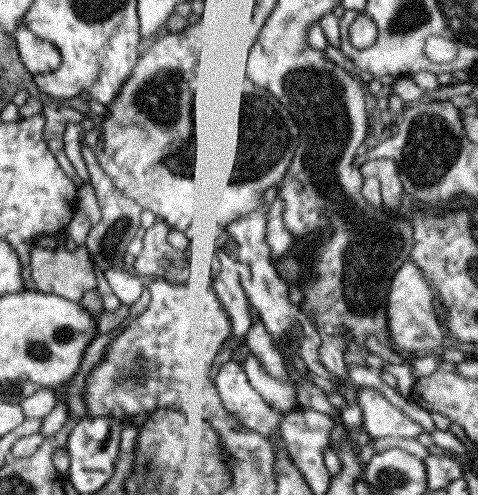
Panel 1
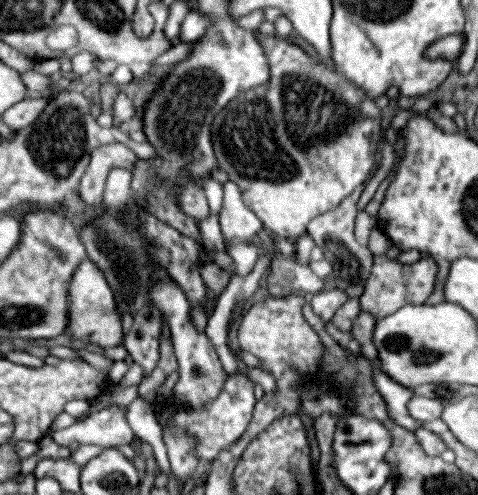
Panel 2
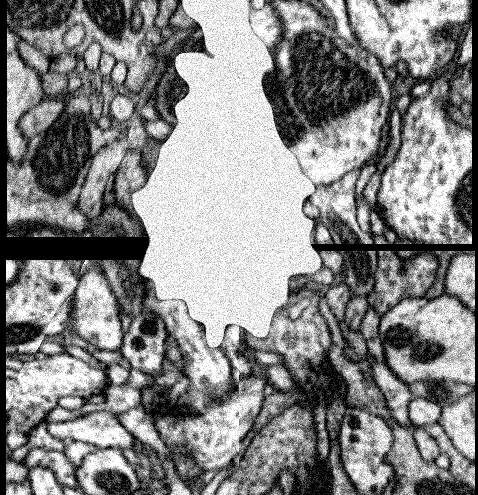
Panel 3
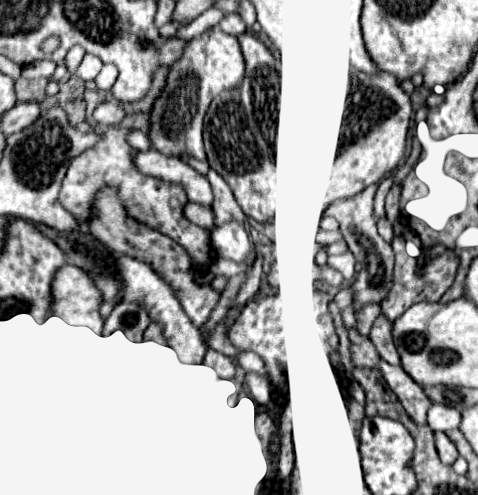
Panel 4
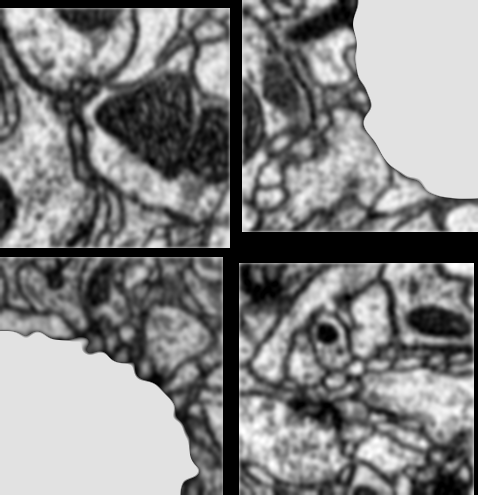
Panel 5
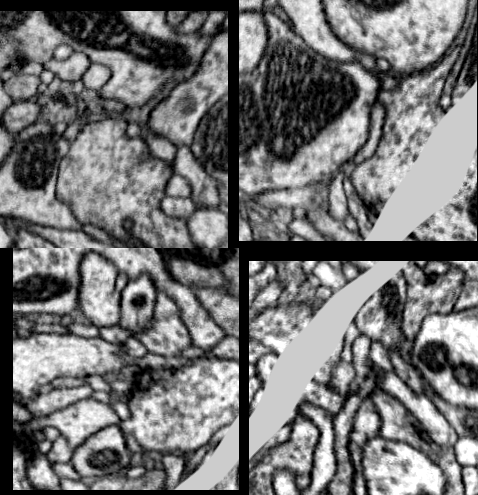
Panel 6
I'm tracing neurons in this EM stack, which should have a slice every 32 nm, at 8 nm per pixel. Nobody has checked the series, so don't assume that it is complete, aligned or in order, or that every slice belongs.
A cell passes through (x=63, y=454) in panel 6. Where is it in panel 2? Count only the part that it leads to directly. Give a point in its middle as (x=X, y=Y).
(x=82, y=456)

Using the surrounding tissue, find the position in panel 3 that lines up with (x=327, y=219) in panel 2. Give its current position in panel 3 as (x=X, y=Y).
(x=332, y=194)

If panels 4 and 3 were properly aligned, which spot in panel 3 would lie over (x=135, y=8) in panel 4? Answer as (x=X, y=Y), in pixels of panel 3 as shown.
(x=143, y=6)

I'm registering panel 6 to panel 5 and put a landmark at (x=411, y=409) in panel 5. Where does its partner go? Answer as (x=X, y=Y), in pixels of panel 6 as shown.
(x=55, y=373)

